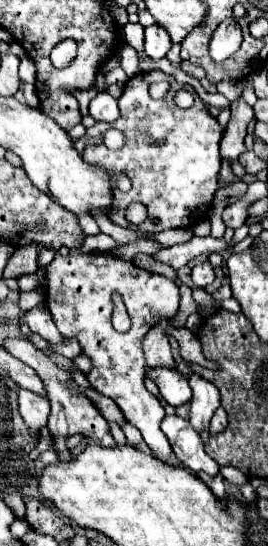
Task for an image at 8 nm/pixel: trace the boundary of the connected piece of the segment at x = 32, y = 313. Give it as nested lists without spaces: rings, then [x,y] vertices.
[[[40,303],[38,307],[26,311],[24,317],[22,317],[22,321],[30,327],[30,331],[38,333],[48,343],[60,343],[60,341],[64,341],[64,337],[56,331],[56,325],[52,321],[52,315],[50,315],[46,303]]]

